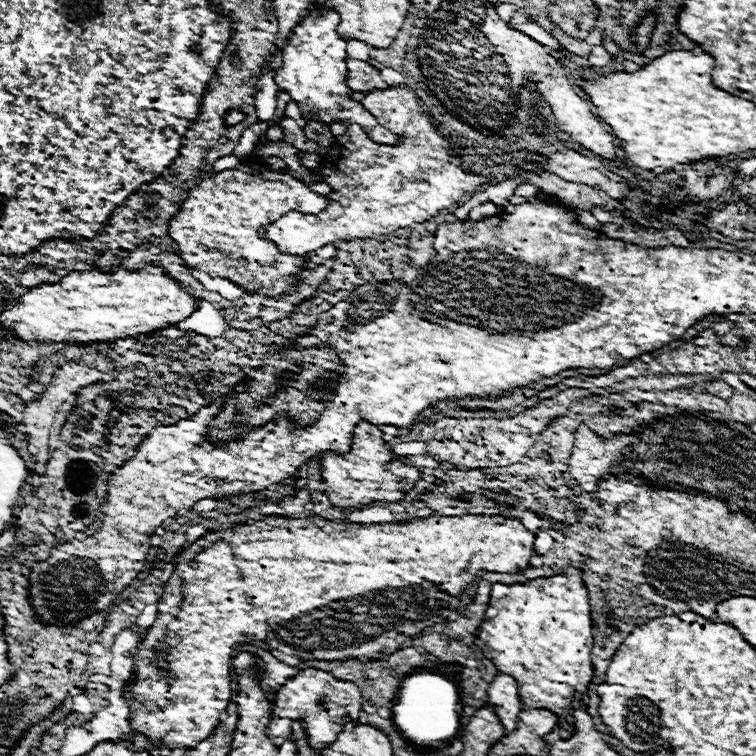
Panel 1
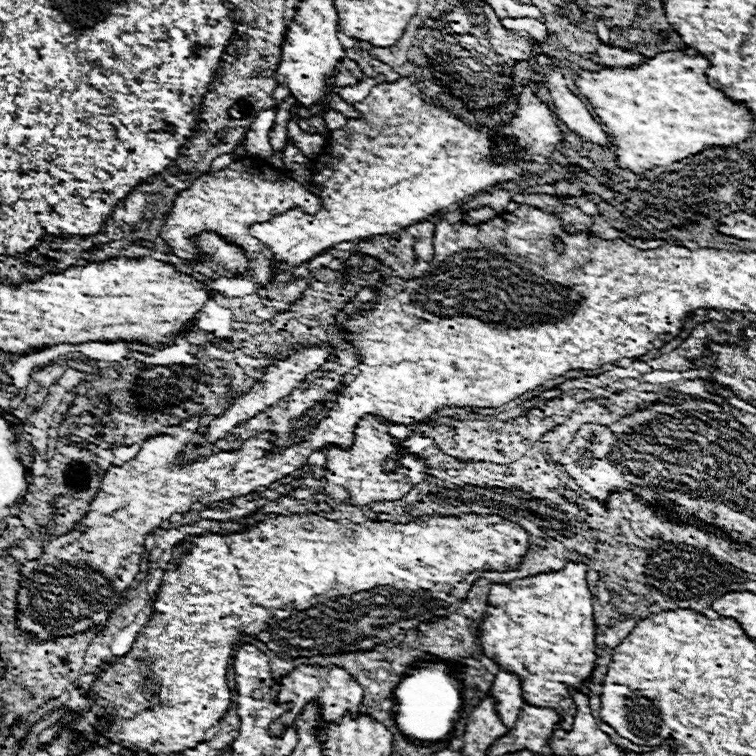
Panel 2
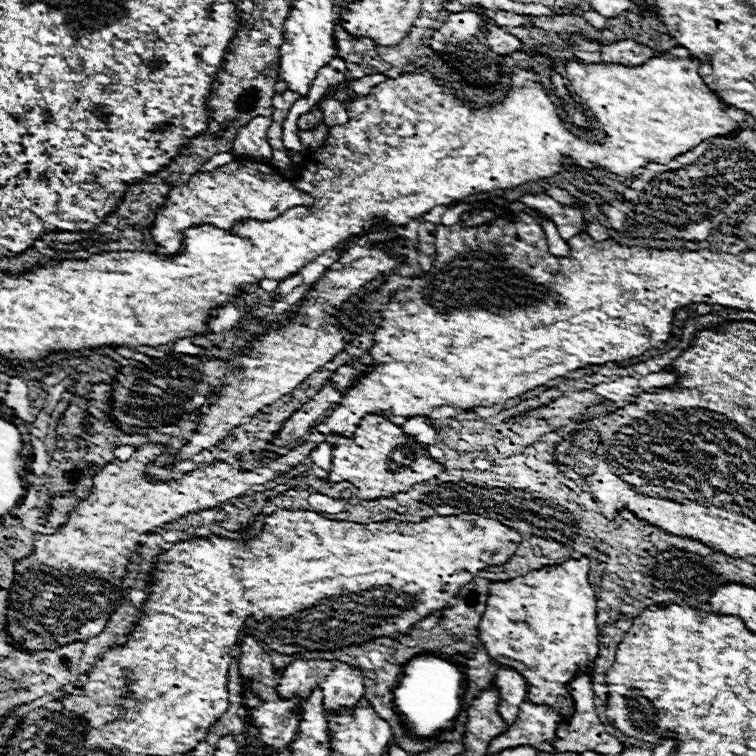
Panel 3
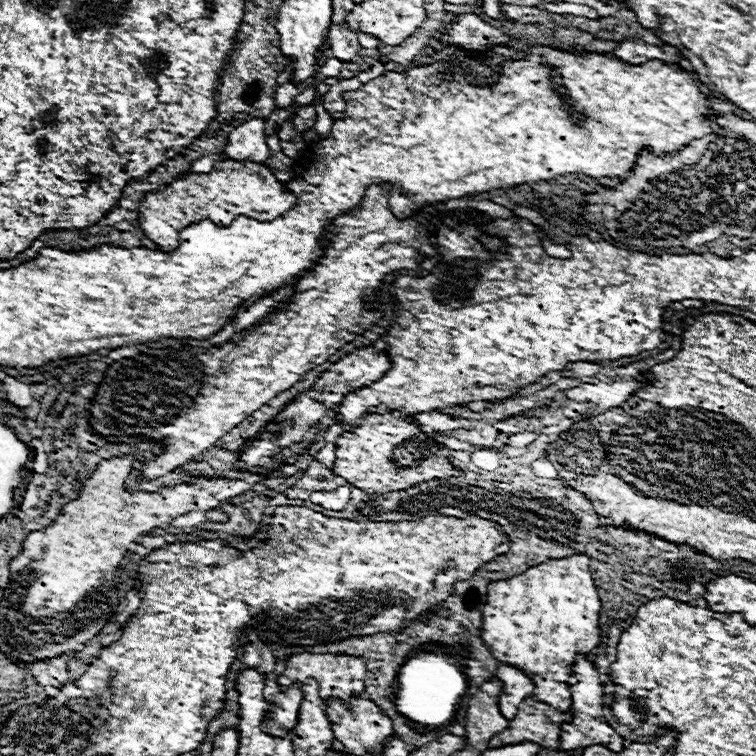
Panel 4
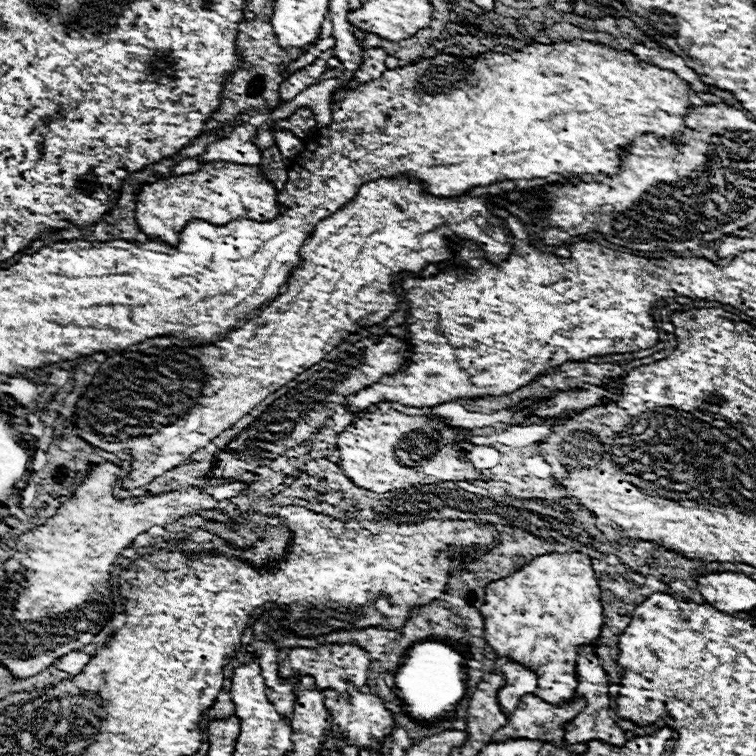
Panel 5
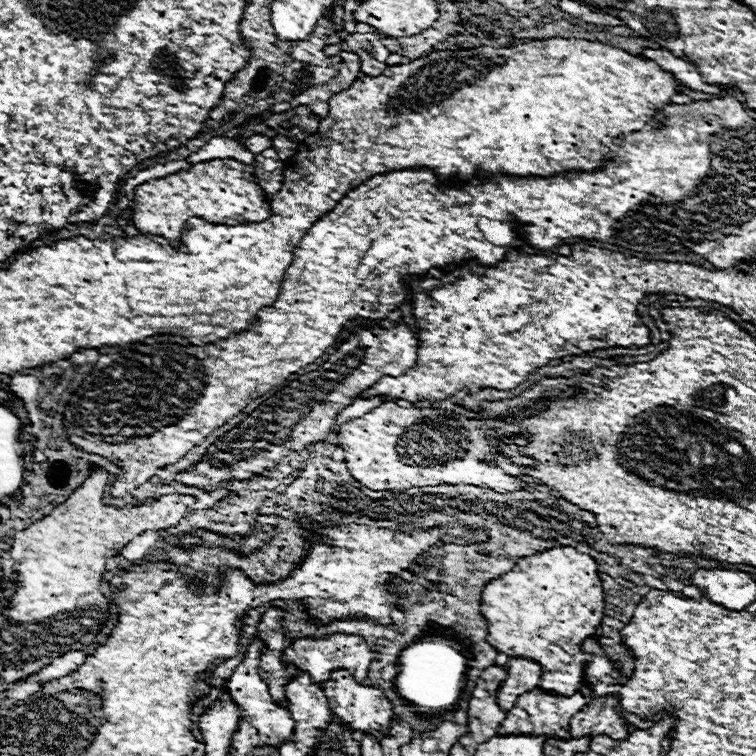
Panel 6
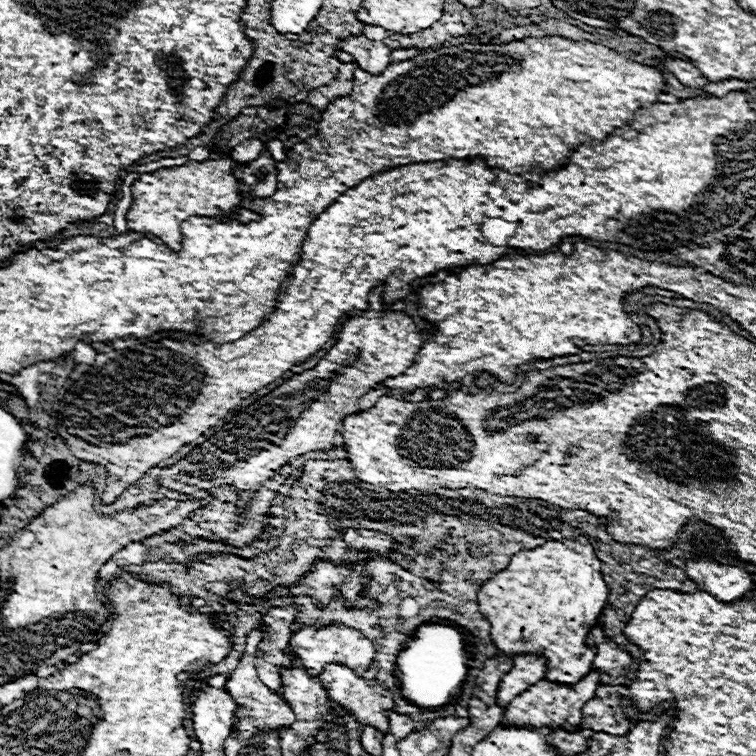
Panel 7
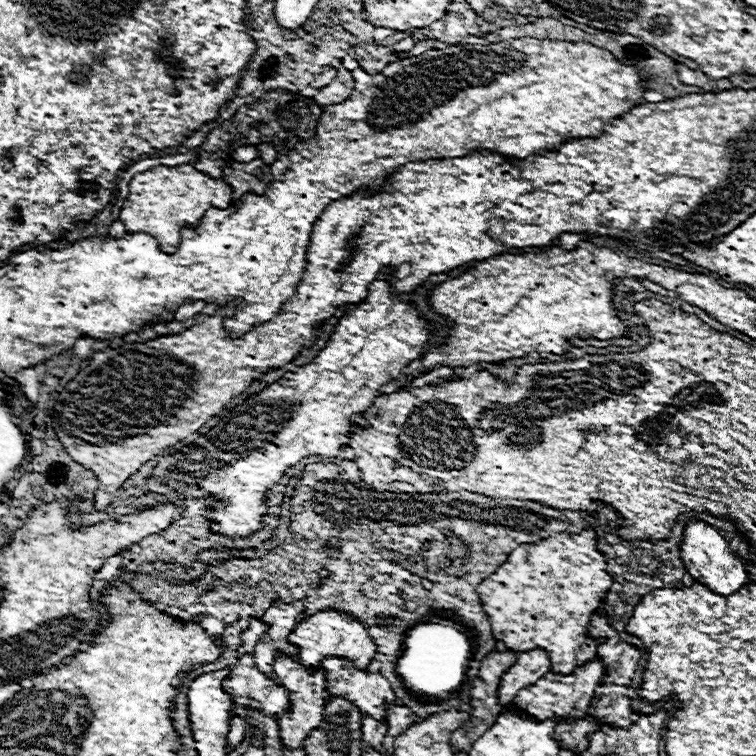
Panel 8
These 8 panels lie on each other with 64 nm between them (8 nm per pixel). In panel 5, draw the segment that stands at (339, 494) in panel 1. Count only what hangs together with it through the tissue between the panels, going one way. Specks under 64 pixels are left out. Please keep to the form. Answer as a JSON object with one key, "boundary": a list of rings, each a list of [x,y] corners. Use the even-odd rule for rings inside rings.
{"boundary":[[[390,408],[386,414],[366,412],[362,418],[352,422],[344,428],[344,432],[338,434],[336,446],[340,450],[340,466],[344,474],[356,486],[372,490],[376,494],[416,484],[484,480],[482,470],[474,468],[468,460],[472,442],[462,436],[460,428],[446,426],[442,418],[430,418],[426,414],[410,416],[396,408]],[[398,452],[402,452],[404,458],[400,458]]]}

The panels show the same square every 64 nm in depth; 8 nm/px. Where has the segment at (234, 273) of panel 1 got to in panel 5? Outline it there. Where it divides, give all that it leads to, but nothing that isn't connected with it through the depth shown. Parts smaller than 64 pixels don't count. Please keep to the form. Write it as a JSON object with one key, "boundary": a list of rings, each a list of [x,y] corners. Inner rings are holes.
{"boundary":[[[222,160],[202,164],[200,170],[192,174],[168,176],[154,184],[144,184],[138,190],[136,200],[136,222],[140,230],[170,246],[180,242],[180,230],[192,218],[208,220],[212,224],[228,224],[240,218],[264,222],[284,212],[282,206],[278,208],[274,186],[260,174],[260,166],[244,166]]]}

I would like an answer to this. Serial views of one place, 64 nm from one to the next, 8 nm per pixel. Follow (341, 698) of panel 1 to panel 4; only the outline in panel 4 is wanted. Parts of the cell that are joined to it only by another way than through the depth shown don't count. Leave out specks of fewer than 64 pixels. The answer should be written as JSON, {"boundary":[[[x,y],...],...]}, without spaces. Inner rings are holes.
{"boundary":[[[292,654],[284,662],[284,672],[278,678],[278,684],[282,688],[288,688],[294,682],[304,682],[306,678],[314,678],[320,684],[320,696],[326,700],[330,696],[350,700],[354,694],[362,694],[364,690],[364,680],[366,680],[366,662],[356,658],[356,656],[346,656],[346,654]]]}

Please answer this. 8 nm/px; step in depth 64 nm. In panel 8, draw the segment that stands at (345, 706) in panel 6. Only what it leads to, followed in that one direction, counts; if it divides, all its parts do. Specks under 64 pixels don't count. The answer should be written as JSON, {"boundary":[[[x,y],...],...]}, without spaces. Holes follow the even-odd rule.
{"boundary":[[[328,656],[322,662],[324,670],[326,670],[326,682],[328,682],[328,692],[334,696],[342,696],[346,700],[350,700],[354,706],[358,706],[358,710],[362,714],[374,716],[376,720],[382,720],[386,716],[386,708],[396,700],[394,690],[390,686],[390,682],[380,674],[380,672],[368,672],[368,670],[358,670],[350,660],[344,658],[336,658],[336,656]]]}

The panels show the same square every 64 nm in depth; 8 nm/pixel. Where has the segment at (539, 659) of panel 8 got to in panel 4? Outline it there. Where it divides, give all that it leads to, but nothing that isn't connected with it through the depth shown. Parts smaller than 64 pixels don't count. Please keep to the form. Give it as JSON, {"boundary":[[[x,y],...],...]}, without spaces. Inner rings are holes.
{"boundary":[[[500,664],[496,676],[504,682],[502,694],[498,696],[500,708],[502,708],[502,716],[506,716],[508,720],[512,720],[516,716],[518,704],[526,696],[530,696],[530,692],[534,690],[534,682],[520,668],[514,668],[510,664],[508,666]]]}

